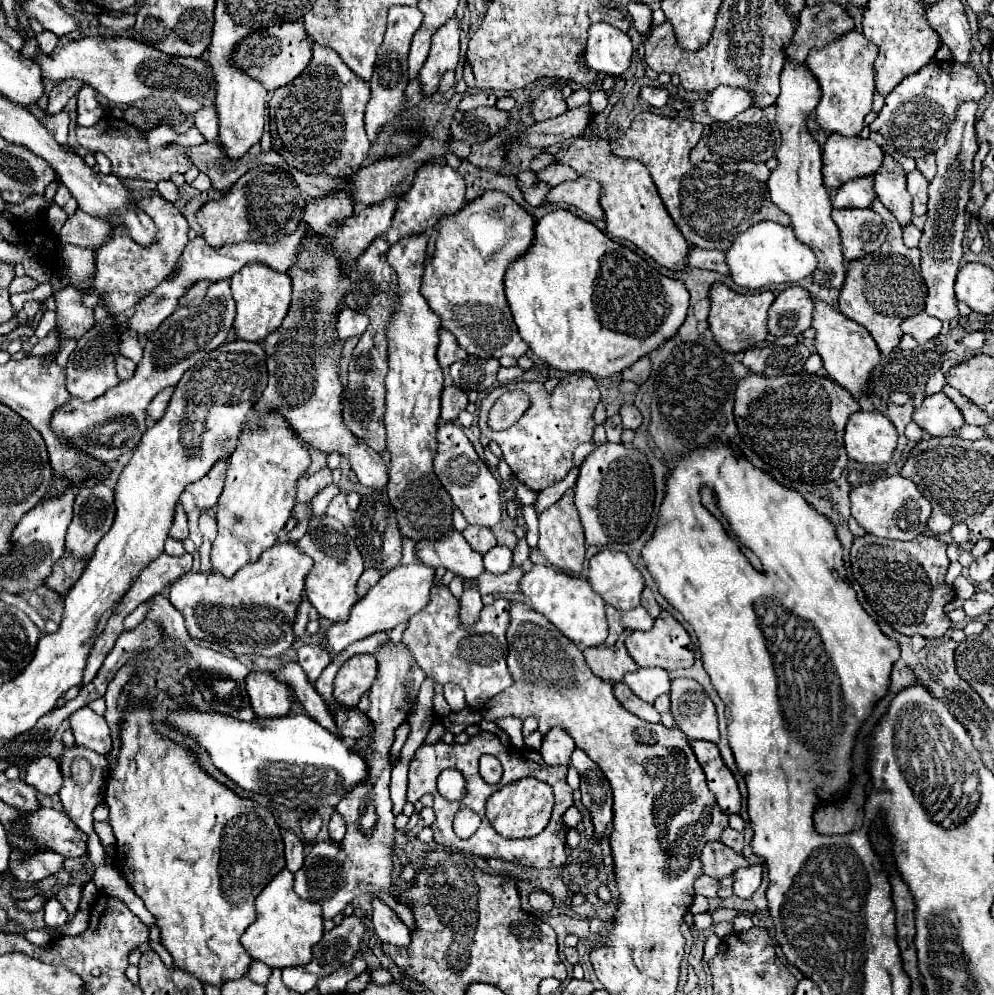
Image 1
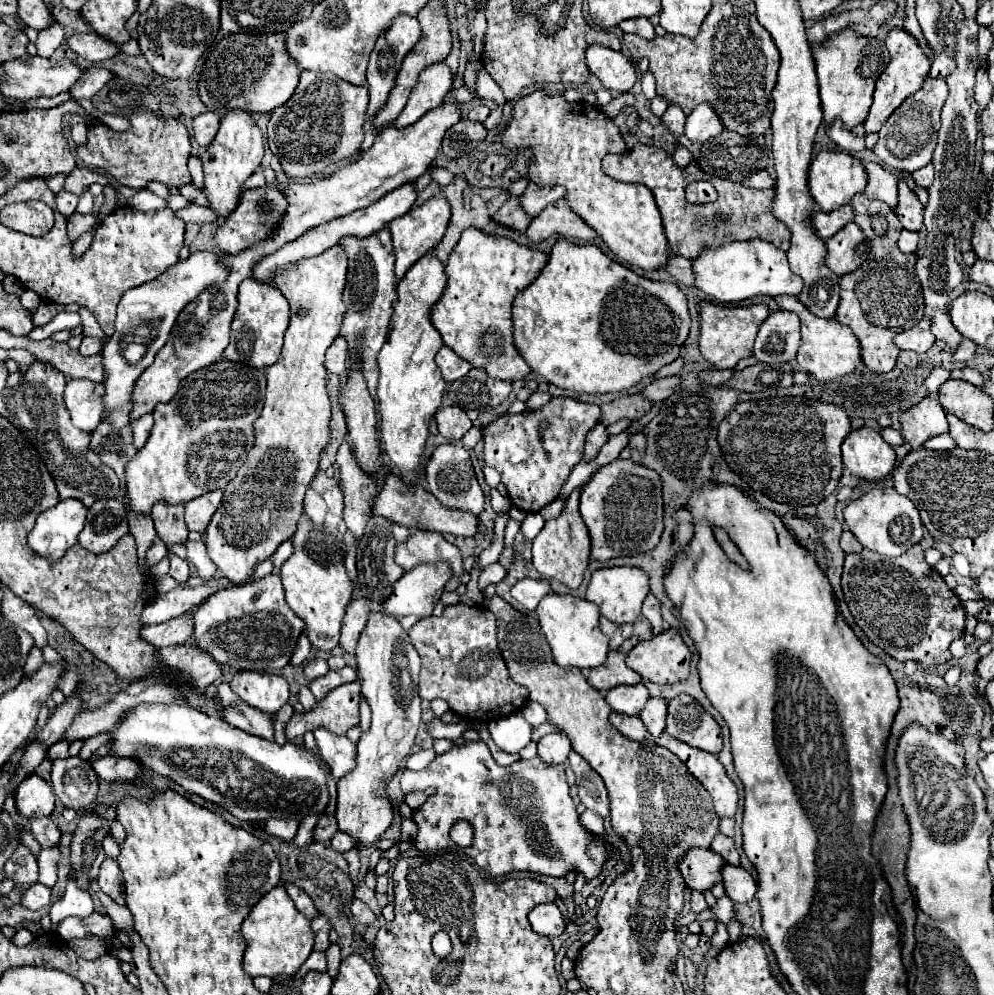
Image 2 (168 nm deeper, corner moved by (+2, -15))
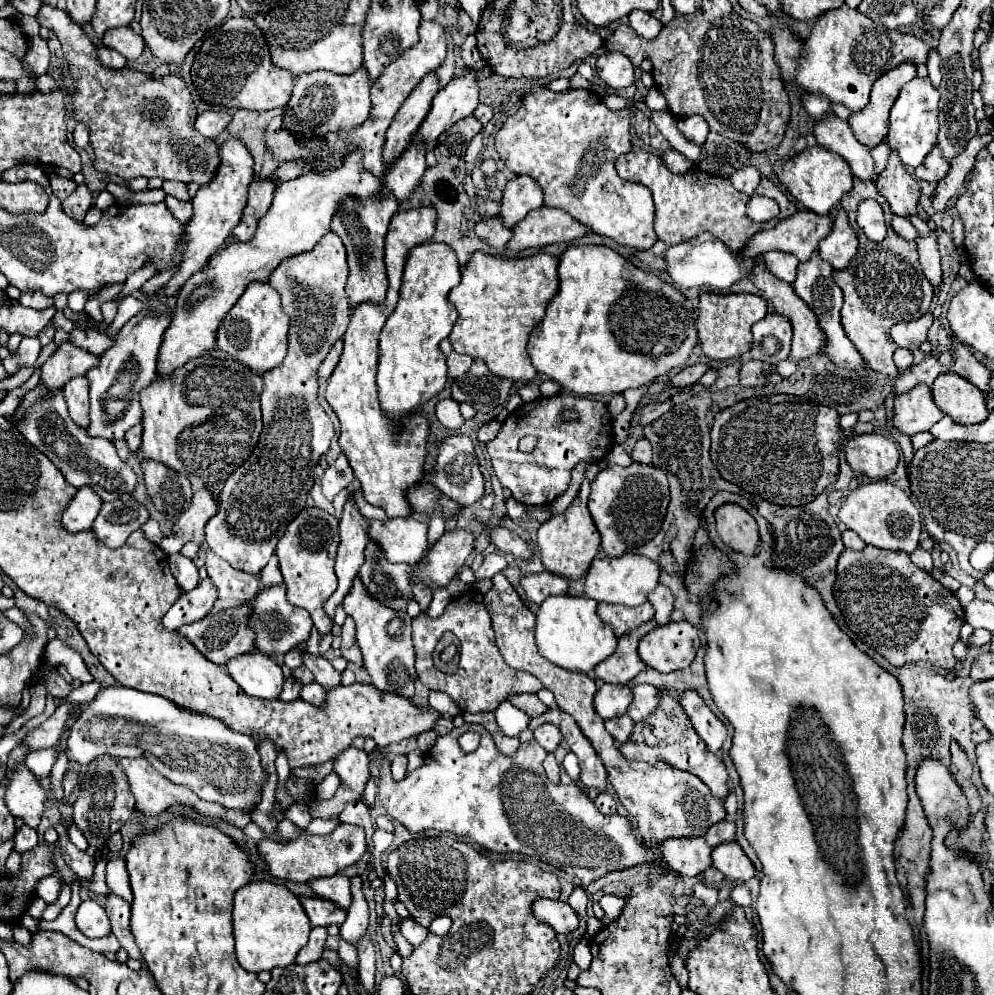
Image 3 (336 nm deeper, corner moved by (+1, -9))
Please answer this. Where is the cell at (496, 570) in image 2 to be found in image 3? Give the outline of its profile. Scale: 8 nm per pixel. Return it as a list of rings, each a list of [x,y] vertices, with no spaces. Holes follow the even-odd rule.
[[[490,553],[488,557],[484,557],[484,563],[480,565],[480,569],[476,571],[478,579],[492,579],[496,573],[500,573],[506,567],[506,559],[502,553]]]

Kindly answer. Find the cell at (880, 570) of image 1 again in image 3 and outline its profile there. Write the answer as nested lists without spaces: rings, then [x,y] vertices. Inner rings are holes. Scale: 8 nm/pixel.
[[[866,547],[862,551],[844,549],[838,559],[836,569],[836,583],[834,583],[834,597],[844,615],[846,625],[860,635],[860,639],[888,659],[890,665],[904,665],[910,661],[926,661],[938,669],[950,671],[954,669],[956,661],[952,655],[952,645],[960,639],[960,627],[964,623],[964,609],[960,601],[942,587],[928,571],[918,569],[908,553],[904,551],[886,551],[878,547]]]

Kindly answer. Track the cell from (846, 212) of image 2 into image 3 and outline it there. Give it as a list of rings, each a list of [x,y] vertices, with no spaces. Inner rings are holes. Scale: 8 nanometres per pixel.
[[[798,211],[796,215],[788,217],[788,221],[782,219],[774,229],[750,237],[750,241],[742,247],[742,253],[746,253],[746,257],[756,257],[760,253],[778,249],[792,251],[800,261],[808,261],[818,249],[820,239],[830,233],[830,227],[830,215],[820,217],[812,211]]]

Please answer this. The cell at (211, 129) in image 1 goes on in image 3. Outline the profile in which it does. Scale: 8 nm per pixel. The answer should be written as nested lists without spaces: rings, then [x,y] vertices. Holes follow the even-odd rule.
[[[204,111],[196,119],[196,129],[210,139],[216,139],[232,121],[232,117],[226,111]]]

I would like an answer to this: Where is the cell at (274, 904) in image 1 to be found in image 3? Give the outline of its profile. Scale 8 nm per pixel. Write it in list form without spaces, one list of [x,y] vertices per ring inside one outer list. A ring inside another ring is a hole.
[[[250,881],[250,885],[234,893],[232,925],[238,961],[252,973],[272,971],[274,967],[294,963],[296,953],[306,945],[310,935],[310,921],[298,897],[284,885],[272,881]]]

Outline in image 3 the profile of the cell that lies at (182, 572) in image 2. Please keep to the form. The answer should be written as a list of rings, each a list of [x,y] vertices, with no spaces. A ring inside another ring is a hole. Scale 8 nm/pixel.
[[[174,553],[168,557],[170,559],[170,569],[172,569],[172,575],[176,577],[178,585],[184,589],[184,591],[190,591],[198,585],[200,577],[198,577],[198,569],[196,565],[192,563],[192,559],[184,557],[182,553]]]

